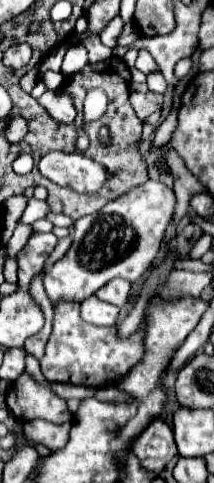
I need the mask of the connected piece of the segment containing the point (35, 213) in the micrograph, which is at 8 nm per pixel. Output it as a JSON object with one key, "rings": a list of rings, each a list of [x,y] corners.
{"rings":[[[30,199],[30,201],[28,201],[28,207],[24,209],[24,213],[22,213],[22,217],[18,219],[18,223],[26,223],[26,225],[30,225],[30,223],[42,219],[48,211],[50,211],[50,209],[48,209],[48,203],[46,203],[46,201]]]}

